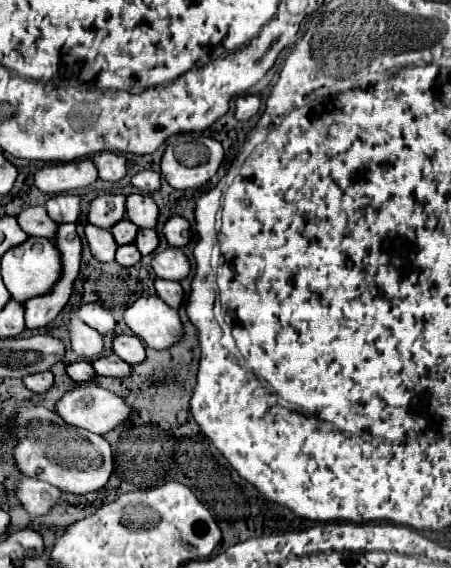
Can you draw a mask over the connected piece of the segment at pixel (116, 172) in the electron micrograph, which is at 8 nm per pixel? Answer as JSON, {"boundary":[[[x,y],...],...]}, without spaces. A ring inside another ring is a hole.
{"boundary":[[[101,152],[91,158],[97,166],[101,180],[121,180],[127,174],[127,160],[115,152]]]}

